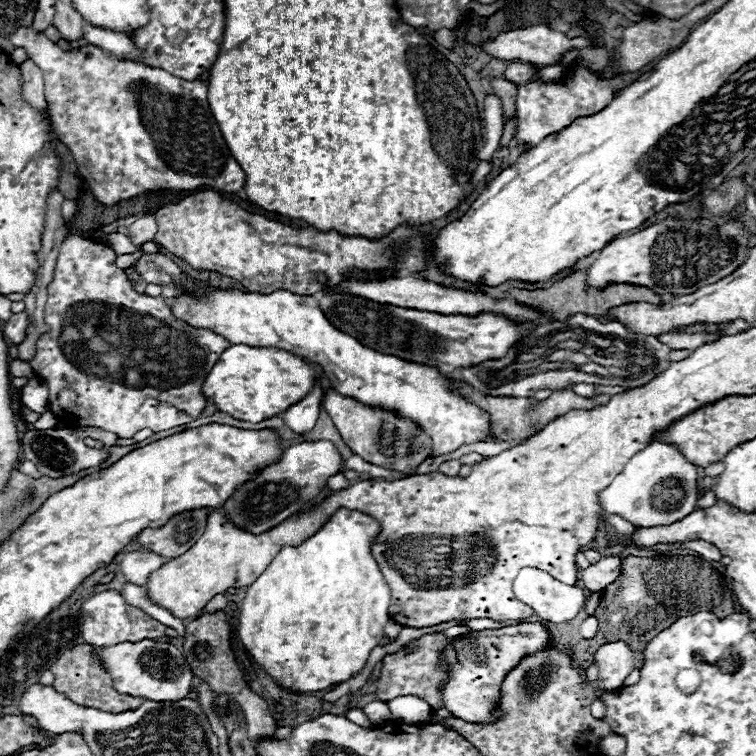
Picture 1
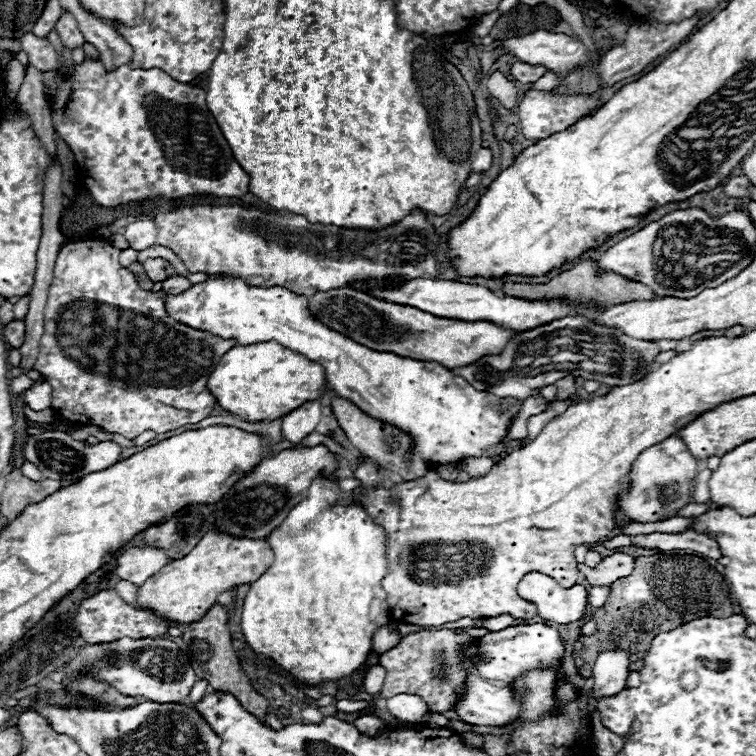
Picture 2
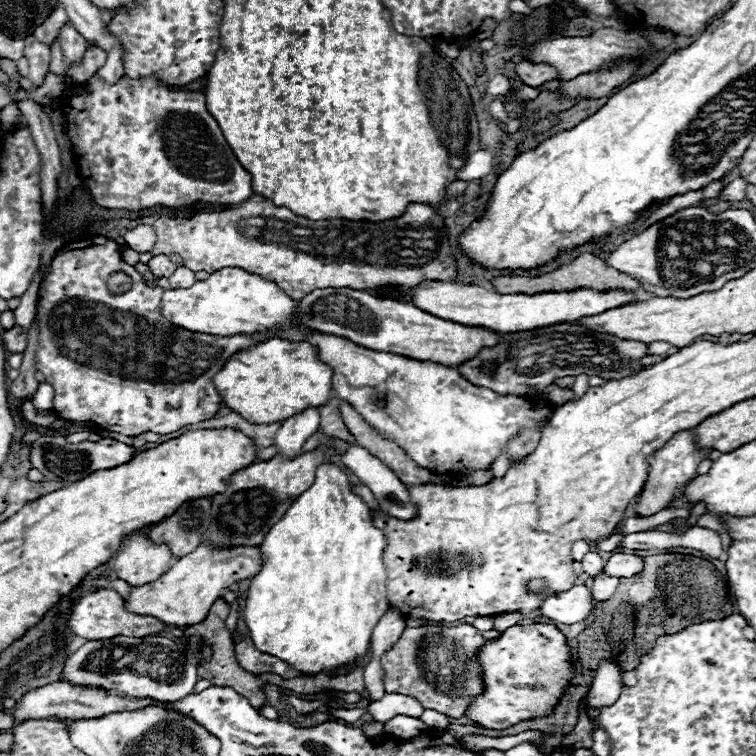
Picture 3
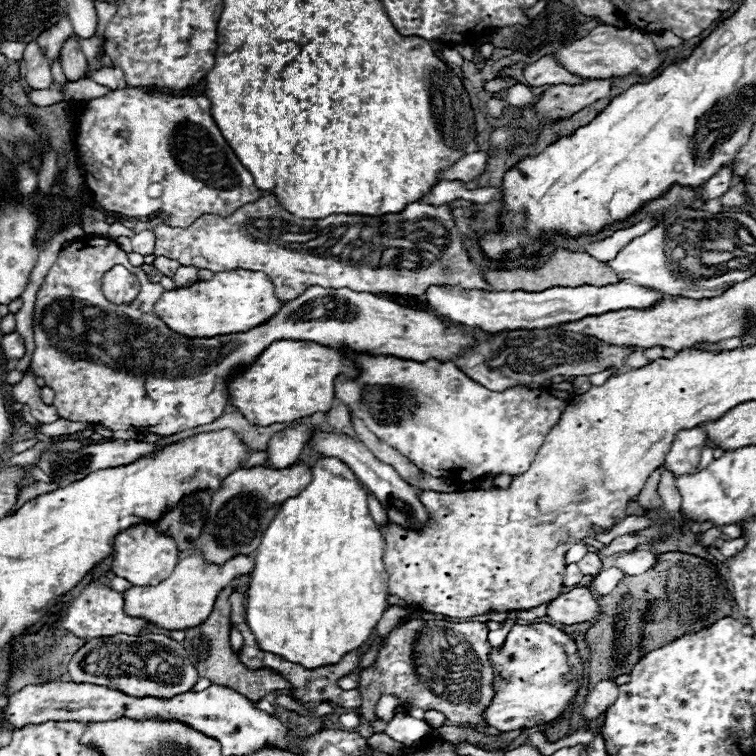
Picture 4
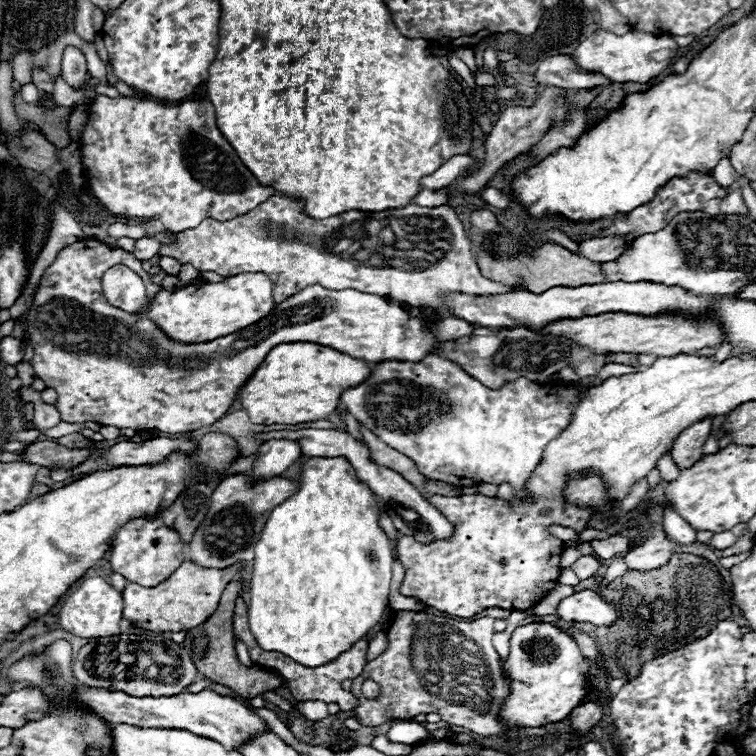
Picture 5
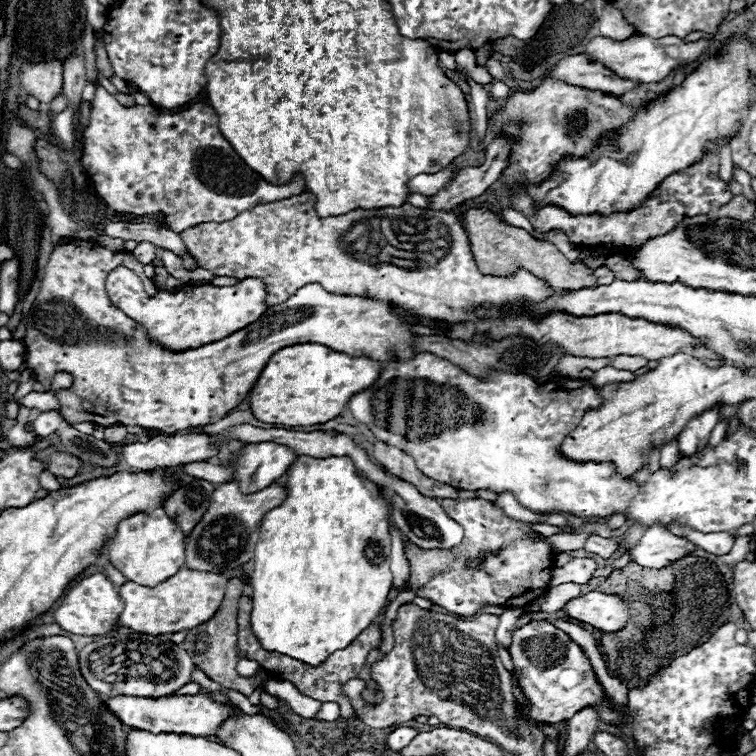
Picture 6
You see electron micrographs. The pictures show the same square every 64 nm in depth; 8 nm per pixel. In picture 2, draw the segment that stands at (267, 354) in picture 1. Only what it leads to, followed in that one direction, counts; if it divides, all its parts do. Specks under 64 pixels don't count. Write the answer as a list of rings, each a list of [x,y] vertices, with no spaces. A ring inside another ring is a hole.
[[[274,340],[234,346],[222,356],[216,370],[208,378],[208,388],[214,394],[216,402],[224,410],[242,416],[248,422],[284,418],[302,404],[320,398],[324,386],[326,370],[318,362],[306,358],[304,354],[288,350]]]

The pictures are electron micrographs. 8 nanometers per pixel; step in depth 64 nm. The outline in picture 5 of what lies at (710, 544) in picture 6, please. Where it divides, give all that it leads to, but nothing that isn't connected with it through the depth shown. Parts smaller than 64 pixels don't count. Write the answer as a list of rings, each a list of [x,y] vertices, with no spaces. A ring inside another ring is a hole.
[[[668,508],[664,512],[664,530],[666,534],[670,534],[674,540],[682,542],[682,544],[692,544],[696,542],[696,530],[678,516],[678,512],[674,512],[672,508]],[[726,530],[726,532],[716,532],[716,534],[712,536],[710,544],[712,544],[712,550],[726,550],[726,548],[734,546],[736,540],[738,540],[738,538],[736,538],[730,530]]]

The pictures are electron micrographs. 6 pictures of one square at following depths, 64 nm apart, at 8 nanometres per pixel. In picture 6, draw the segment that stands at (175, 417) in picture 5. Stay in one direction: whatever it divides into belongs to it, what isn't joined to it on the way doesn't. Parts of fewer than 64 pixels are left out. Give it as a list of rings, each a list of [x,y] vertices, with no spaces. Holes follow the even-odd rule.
[[[72,240],[72,242],[66,242],[66,244],[60,244],[54,248],[48,264],[44,266],[42,270],[42,280],[40,280],[40,292],[36,294],[36,302],[32,304],[32,308],[24,314],[26,318],[26,334],[24,334],[24,348],[26,348],[26,362],[24,366],[32,370],[34,378],[44,386],[44,390],[48,392],[50,390],[50,384],[52,384],[52,378],[56,372],[70,372],[74,376],[74,386],[68,388],[68,390],[58,390],[56,392],[56,398],[60,402],[60,410],[62,410],[62,418],[70,424],[76,424],[76,422],[94,422],[94,424],[100,424],[100,426],[114,426],[114,424],[122,424],[122,426],[142,426],[142,428],[154,428],[154,430],[160,430],[164,434],[176,434],[176,432],[182,432],[190,426],[204,426],[204,424],[212,424],[212,422],[218,422],[220,418],[224,418],[234,406],[238,406],[250,392],[250,388],[254,388],[254,384],[258,382],[258,376],[262,374],[262,368],[268,364],[270,356],[286,346],[294,346],[294,344],[322,344],[330,350],[336,350],[336,352],[344,352],[344,354],[350,354],[350,356],[368,356],[372,360],[380,360],[384,362],[388,358],[390,352],[396,352],[400,356],[400,360],[410,360],[414,358],[414,352],[410,350],[408,346],[408,340],[410,340],[410,330],[406,328],[408,322],[400,320],[400,316],[396,316],[392,312],[392,308],[384,302],[378,302],[378,300],[372,300],[372,298],[362,298],[362,296],[336,296],[336,294],[330,294],[326,292],[320,284],[306,284],[302,286],[298,292],[294,292],[286,302],[282,304],[276,304],[276,306],[270,306],[256,322],[248,324],[246,328],[218,340],[218,342],[212,342],[212,344],[206,344],[206,346],[200,346],[200,348],[194,348],[194,350],[184,350],[184,352],[168,352],[168,350],[162,350],[158,346],[152,346],[148,344],[148,338],[144,334],[144,328],[138,326],[132,318],[128,318],[120,308],[116,308],[110,300],[110,296],[106,294],[106,276],[118,268],[118,266],[126,266],[130,268],[132,272],[136,272],[146,288],[146,292],[150,296],[154,296],[158,292],[156,284],[144,276],[142,272],[142,264],[130,254],[130,252],[112,252],[108,248],[102,248],[98,246],[96,242],[86,242],[86,240]]]

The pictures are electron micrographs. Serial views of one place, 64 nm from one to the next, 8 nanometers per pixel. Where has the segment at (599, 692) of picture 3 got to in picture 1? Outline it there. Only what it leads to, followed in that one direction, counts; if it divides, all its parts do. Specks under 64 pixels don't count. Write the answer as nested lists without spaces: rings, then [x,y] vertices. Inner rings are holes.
[[[610,642],[596,652],[596,666],[596,692],[614,692],[624,686],[626,676],[634,670],[634,654],[624,642]]]

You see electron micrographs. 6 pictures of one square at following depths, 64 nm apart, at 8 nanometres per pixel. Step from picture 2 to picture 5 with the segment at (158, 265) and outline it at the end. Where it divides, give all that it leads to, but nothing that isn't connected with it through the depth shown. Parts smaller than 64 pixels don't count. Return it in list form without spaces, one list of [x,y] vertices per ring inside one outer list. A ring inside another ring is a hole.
[[[160,256],[160,268],[162,268],[166,274],[170,274],[170,276],[178,276],[178,272],[180,272],[180,262],[174,260],[174,258],[170,258],[170,256]]]

